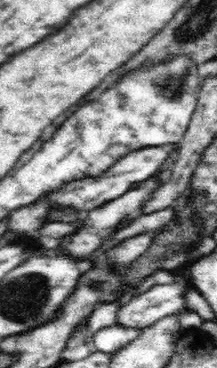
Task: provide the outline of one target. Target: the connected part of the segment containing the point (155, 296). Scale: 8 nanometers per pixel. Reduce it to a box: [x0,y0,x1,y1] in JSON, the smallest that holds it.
[117,279,189,330]

